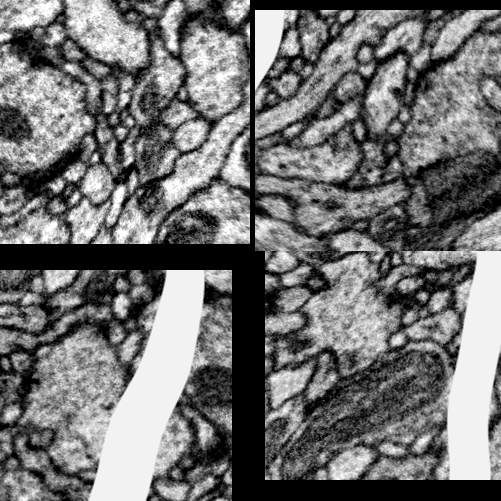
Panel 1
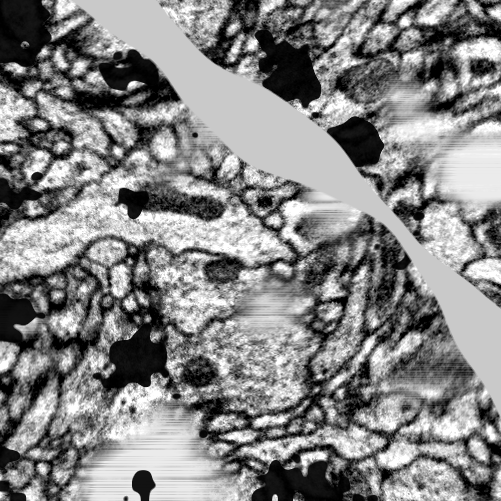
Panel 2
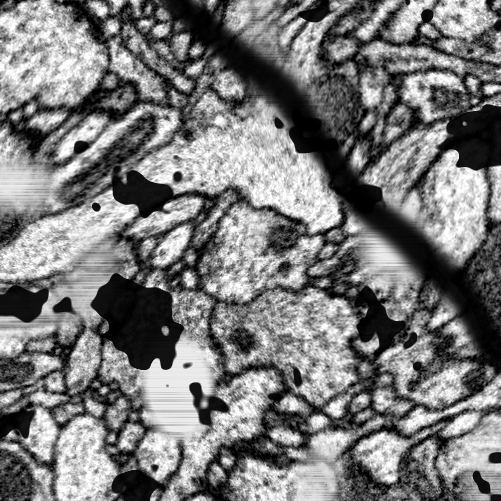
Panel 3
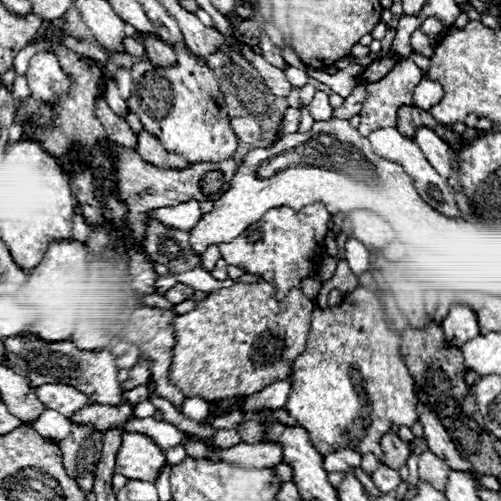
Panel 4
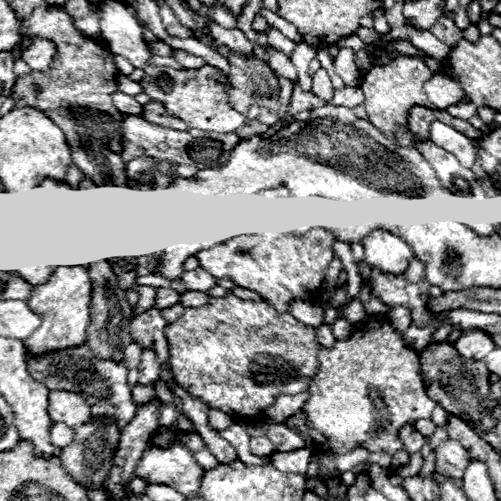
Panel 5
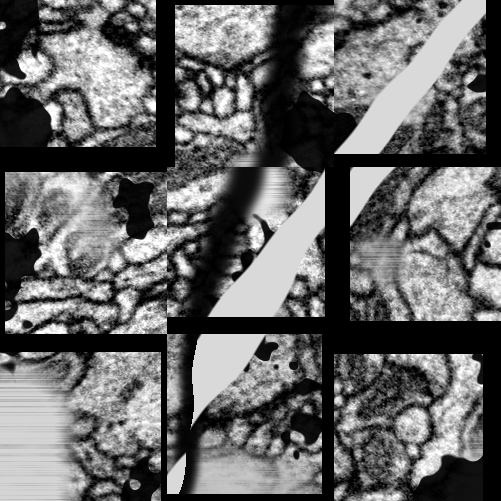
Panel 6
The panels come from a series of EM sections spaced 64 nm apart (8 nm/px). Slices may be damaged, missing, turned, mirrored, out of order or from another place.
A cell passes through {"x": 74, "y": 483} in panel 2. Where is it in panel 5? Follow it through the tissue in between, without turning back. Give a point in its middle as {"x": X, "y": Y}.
{"x": 413, "y": 468}

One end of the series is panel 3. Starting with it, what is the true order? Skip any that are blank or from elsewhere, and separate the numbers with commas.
3, 2, 4, 5, 6, 1

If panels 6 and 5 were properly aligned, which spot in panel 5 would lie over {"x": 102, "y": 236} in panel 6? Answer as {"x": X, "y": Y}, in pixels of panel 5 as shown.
{"x": 434, "y": 243}

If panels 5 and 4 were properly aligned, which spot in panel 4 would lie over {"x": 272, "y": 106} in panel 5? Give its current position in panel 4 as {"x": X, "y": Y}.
{"x": 271, "y": 125}

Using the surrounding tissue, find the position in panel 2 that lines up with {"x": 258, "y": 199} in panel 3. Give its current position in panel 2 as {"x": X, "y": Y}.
{"x": 180, "y": 243}

